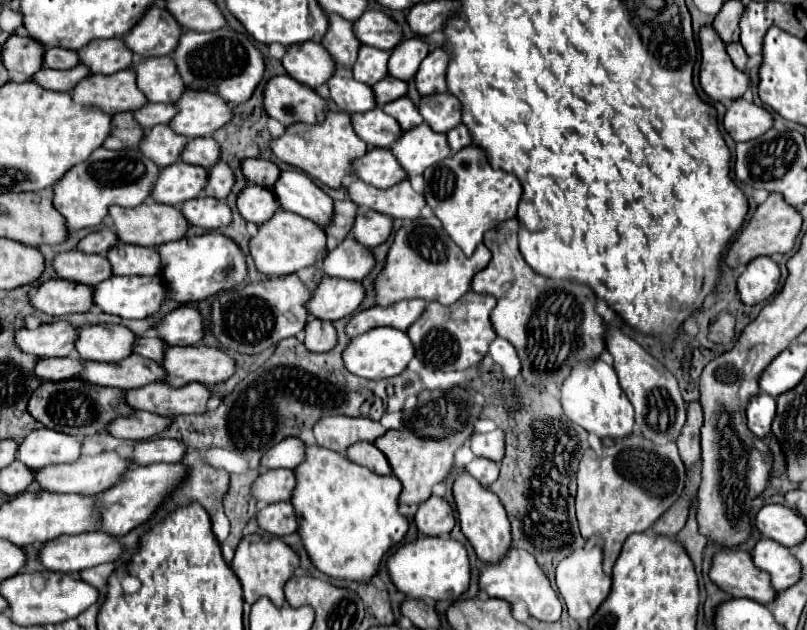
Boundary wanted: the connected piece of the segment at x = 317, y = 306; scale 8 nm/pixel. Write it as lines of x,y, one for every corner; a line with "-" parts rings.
324,275
318,287
312,291
312,297
306,301
306,307
310,315
334,321
354,313
362,299
364,299
362,283

